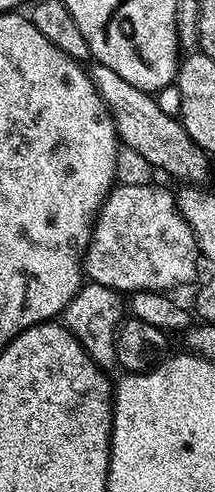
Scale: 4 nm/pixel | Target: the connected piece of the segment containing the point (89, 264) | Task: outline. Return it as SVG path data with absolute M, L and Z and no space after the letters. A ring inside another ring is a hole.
M154 183L146 184L145 186L125 186L119 184L112 187L111 193L107 196L107 201L99 207L99 215L95 217L95 226L91 230L91 241L87 247L87 254L83 258L83 271L86 279L93 284L101 286L109 286L115 292L120 294L130 294L132 292L161 292L164 294L170 293L171 288L175 288L178 284L187 284L195 276L195 256L197 260L197 245L195 235L189 226L189 222L182 214L179 213L179 202L174 191L166 192L163 188L155 188Z

